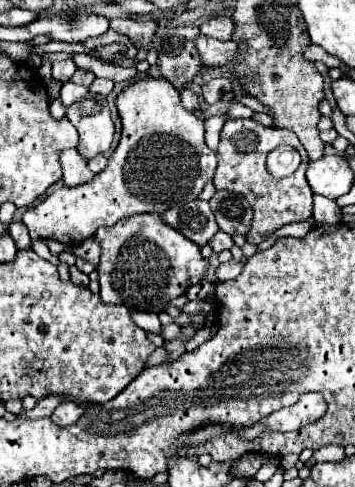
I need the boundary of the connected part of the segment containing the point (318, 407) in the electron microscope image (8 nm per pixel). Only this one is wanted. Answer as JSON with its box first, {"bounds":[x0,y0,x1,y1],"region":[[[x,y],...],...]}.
{"bounds":[240,392,326,440],"region":[[[308,392],[302,394],[300,400],[290,406],[290,408],[282,408],[278,412],[272,412],[270,416],[266,416],[264,420],[260,420],[258,424],[244,428],[240,432],[240,438],[244,440],[256,440],[258,436],[262,436],[262,432],[266,430],[274,430],[274,432],[292,432],[298,430],[306,424],[312,424],[316,420],[322,418],[322,414],[326,412],[326,402],[320,394],[316,392]]]}

